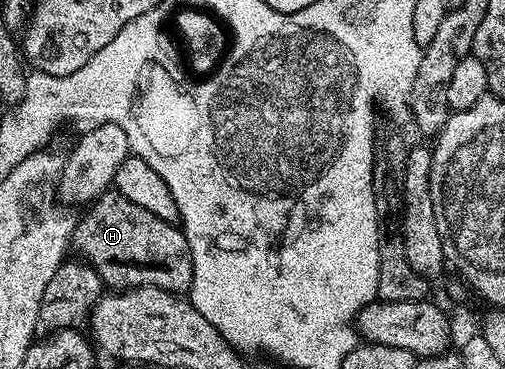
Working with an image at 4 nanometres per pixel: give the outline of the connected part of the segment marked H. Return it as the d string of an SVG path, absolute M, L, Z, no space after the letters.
M115 191L102 193L89 210L85 218L78 220L71 245L92 265L101 277L102 286L124 291L150 285L174 295L188 294L193 282L193 264L189 244L180 228L161 221L151 211L143 211L143 207L135 207L135 203Z

